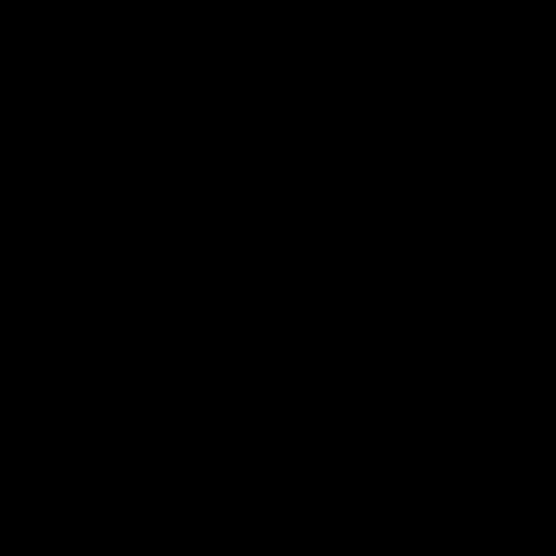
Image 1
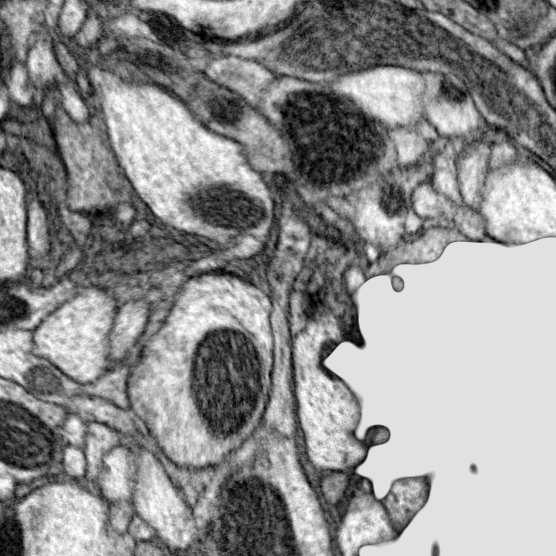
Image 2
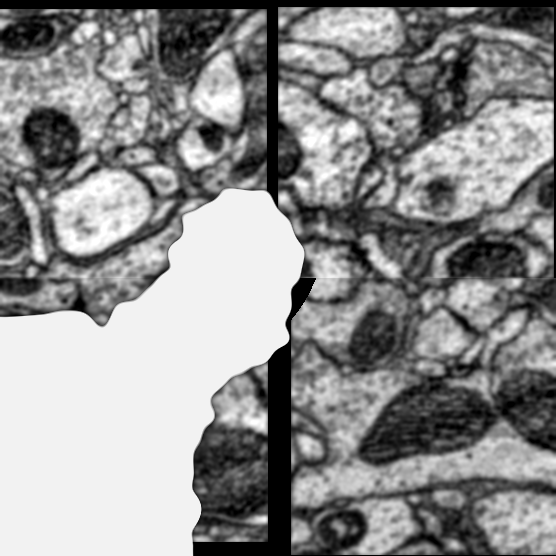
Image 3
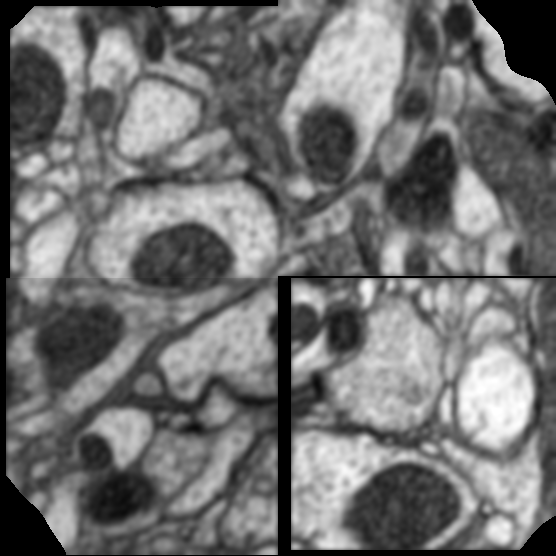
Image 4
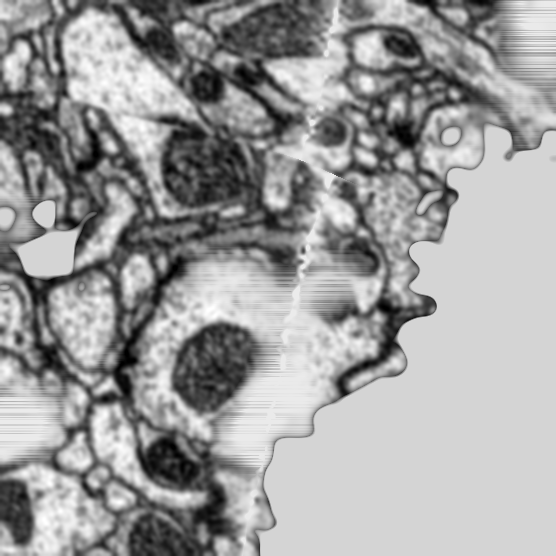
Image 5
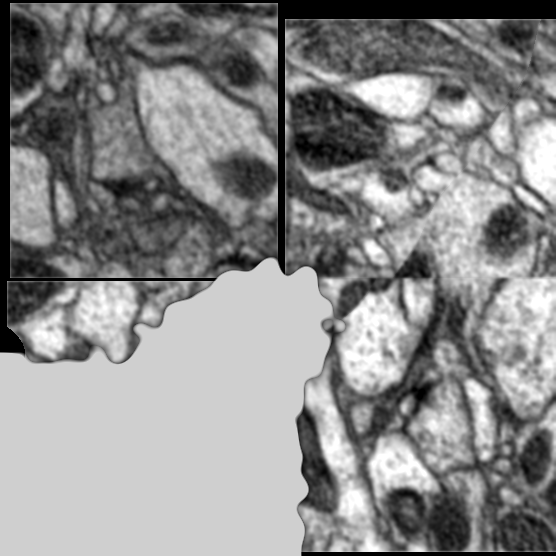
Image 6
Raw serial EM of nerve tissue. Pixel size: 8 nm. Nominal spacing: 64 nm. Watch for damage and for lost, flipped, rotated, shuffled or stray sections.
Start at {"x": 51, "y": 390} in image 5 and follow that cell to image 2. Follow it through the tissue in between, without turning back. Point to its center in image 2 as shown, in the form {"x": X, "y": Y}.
{"x": 93, "y": 411}

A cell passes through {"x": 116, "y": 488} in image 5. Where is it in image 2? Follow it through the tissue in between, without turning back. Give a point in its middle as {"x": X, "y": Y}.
{"x": 140, "y": 530}

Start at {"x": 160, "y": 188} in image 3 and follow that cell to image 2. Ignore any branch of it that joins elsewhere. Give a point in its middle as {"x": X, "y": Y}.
{"x": 502, "y": 155}

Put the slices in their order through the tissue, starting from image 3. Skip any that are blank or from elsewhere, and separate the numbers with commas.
3, 6, 2, 4, 5

